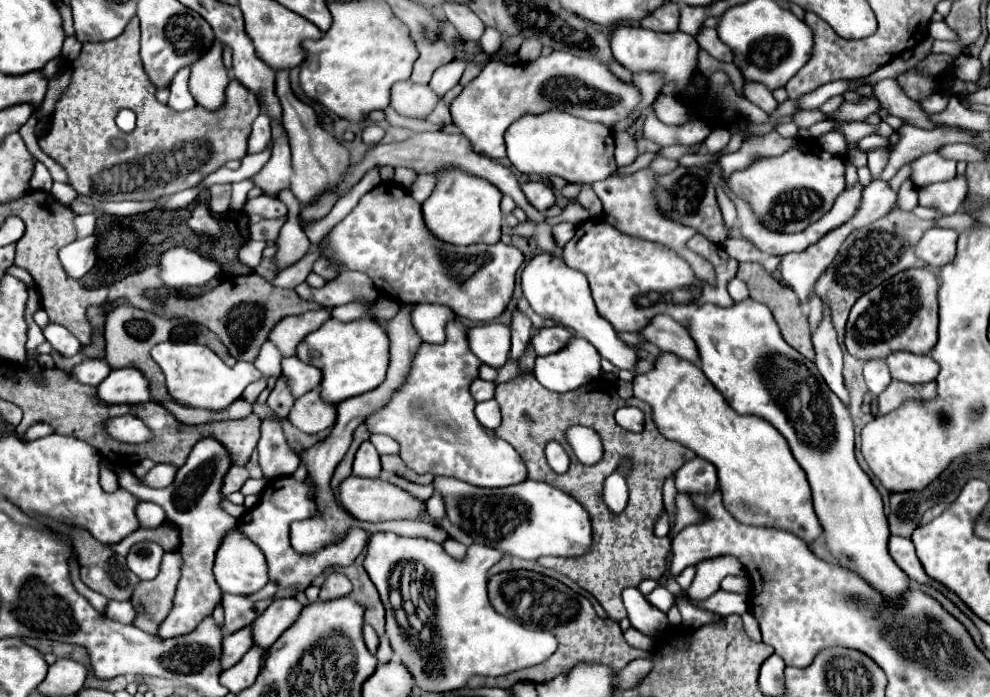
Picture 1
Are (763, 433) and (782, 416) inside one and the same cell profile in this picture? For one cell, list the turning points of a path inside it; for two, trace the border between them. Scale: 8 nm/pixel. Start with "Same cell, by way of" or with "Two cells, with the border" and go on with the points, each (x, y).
Two cells, with the border (732, 409), (740, 415), (753, 415), (764, 418), (770, 425), (773, 425), (773, 428), (778, 429), (782, 437), (788, 442), (794, 459)

